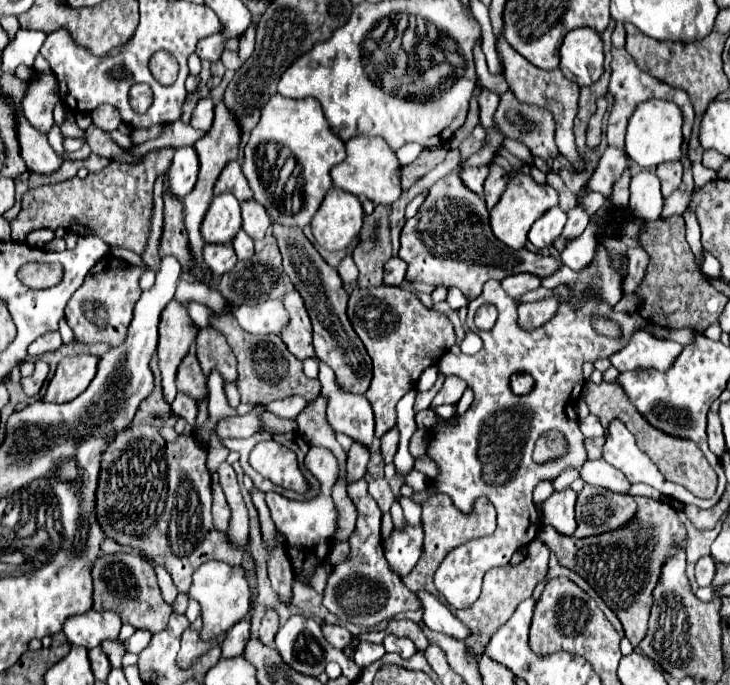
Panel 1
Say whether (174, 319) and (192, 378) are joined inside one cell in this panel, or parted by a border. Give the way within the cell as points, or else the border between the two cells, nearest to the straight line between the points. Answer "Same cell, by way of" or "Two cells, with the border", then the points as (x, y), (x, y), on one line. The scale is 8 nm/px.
Two cells, with the border (178, 393), (175, 383), (176, 373), (178, 371), (180, 363), (188, 354), (190, 346), (192, 345), (193, 341), (195, 341)

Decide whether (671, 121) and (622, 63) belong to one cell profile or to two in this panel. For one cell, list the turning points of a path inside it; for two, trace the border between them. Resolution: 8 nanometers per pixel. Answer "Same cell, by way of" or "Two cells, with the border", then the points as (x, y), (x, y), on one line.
Two cells, with the border (623, 151), (627, 124), (631, 114), (640, 103), (652, 99), (667, 99), (680, 107), (683, 117), (682, 133), (684, 139)

